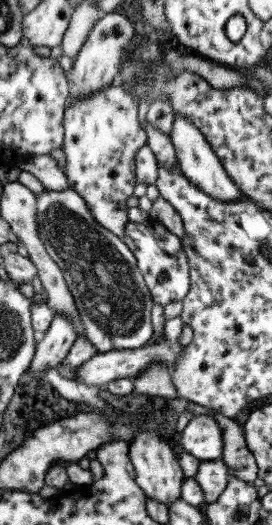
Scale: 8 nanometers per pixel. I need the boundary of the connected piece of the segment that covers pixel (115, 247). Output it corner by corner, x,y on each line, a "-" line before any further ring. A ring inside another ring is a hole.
44,189
36,195
35,209
39,239
60,267
86,340
101,353
137,349
154,340
150,325
153,301
125,243
91,217
87,204
72,189

